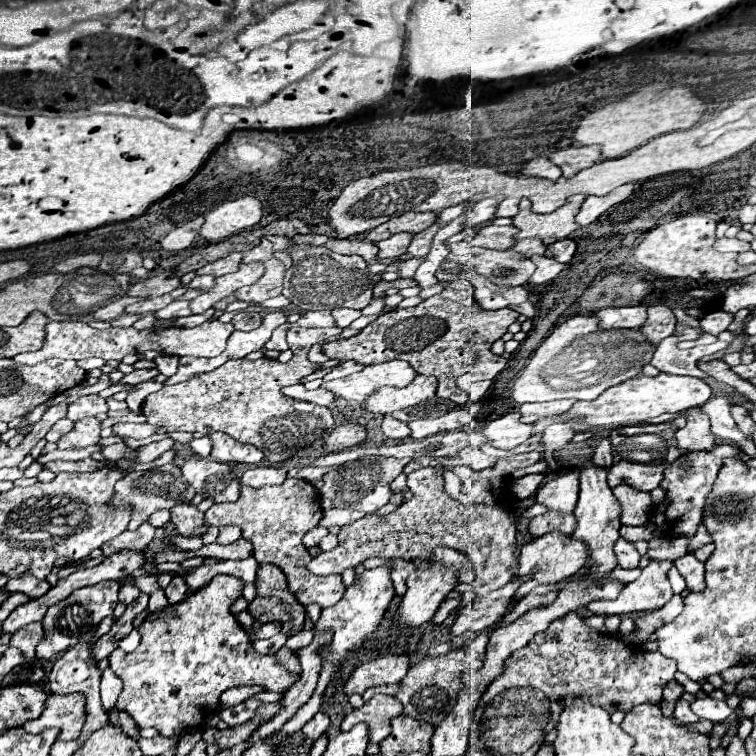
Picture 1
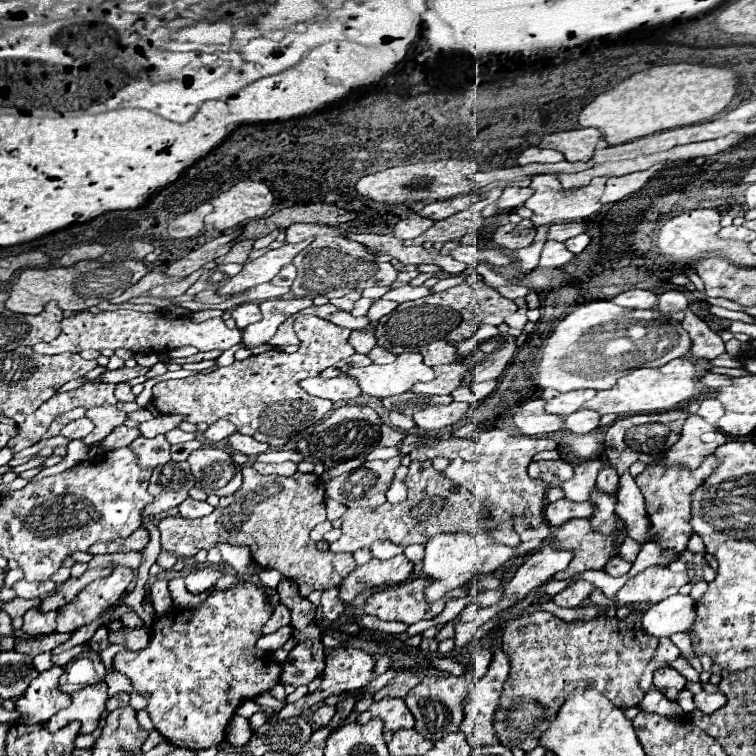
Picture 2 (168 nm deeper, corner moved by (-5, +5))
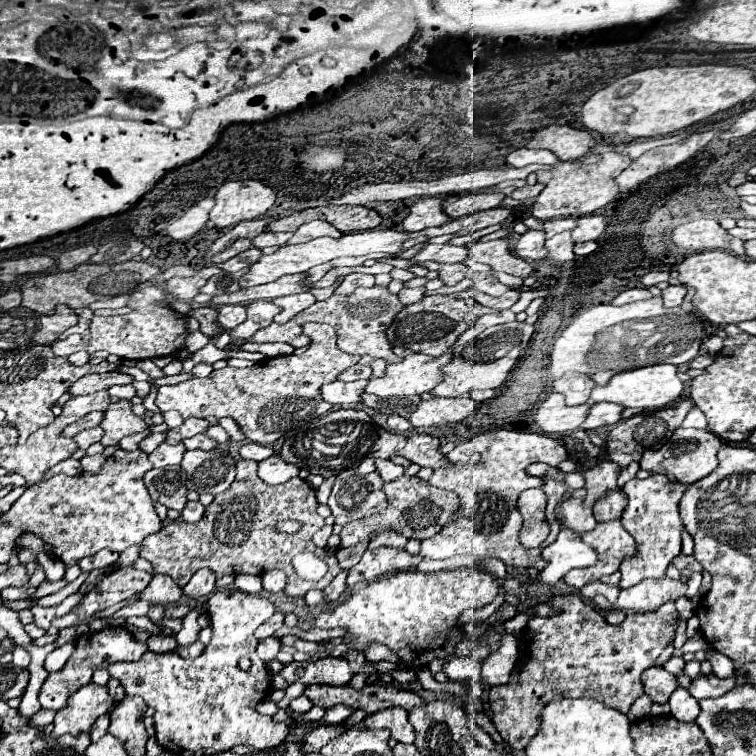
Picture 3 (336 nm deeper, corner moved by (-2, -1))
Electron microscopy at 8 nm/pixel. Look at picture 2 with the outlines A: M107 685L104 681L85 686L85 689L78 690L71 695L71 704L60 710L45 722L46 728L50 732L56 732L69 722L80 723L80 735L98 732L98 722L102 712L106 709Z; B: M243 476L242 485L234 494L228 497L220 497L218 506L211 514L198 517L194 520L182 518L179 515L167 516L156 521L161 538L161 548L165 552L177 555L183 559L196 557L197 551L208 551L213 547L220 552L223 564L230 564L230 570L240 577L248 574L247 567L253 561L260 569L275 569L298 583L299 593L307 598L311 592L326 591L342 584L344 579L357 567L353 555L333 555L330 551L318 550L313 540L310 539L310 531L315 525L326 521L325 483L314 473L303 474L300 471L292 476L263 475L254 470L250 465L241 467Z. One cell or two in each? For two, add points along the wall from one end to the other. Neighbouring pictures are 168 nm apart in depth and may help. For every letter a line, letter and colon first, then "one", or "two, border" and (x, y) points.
A: one
B: two, border (215, 546), (219, 541), (244, 545), (249, 550), (251, 560)

